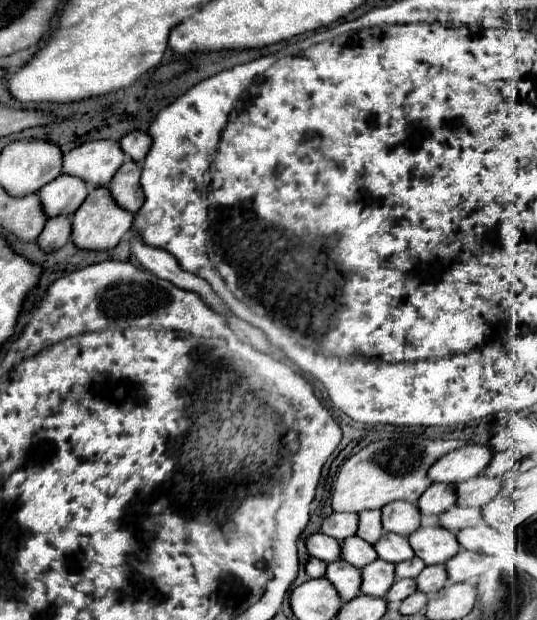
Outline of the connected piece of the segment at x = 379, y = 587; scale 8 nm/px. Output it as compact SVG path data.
M381 559L363 567L361 573L363 573L363 583L361 583L363 595L383 597L389 591L391 583L395 581L395 565Z

